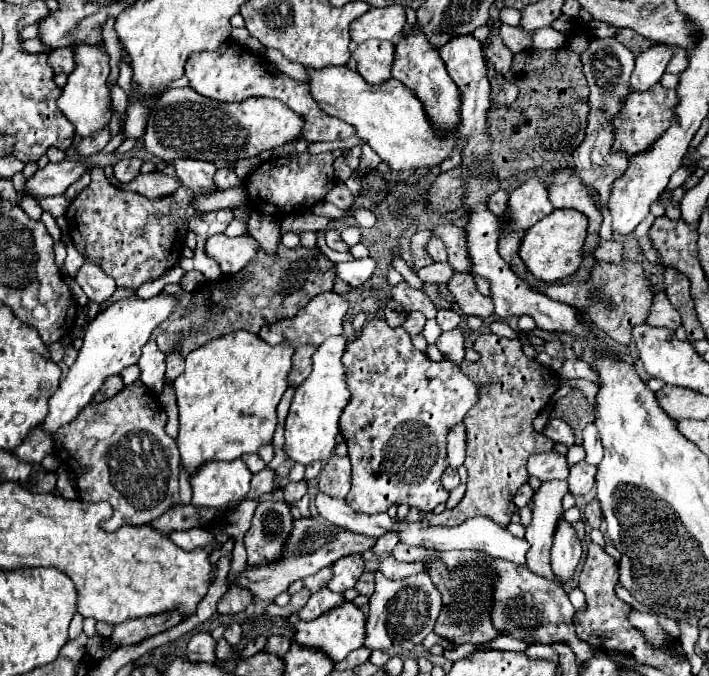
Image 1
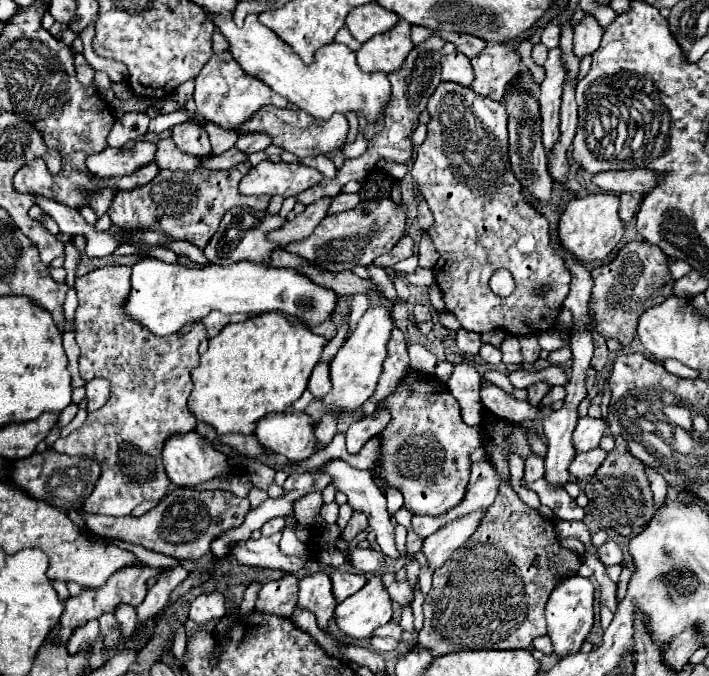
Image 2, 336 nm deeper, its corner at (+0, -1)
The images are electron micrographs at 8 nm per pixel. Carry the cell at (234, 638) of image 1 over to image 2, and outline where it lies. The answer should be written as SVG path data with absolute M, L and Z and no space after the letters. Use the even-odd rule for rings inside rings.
M220 592L200 594L190 604L190 618L196 624L218 622L222 616L226 616L226 606L224 606L224 596Z

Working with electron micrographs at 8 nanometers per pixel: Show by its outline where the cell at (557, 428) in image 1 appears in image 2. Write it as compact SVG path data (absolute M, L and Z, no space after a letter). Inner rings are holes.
M482 378L480 396L482 396L482 404L486 406L488 412L492 412L494 416L500 416L504 420L516 422L516 424L520 424L522 420L536 420L540 414L540 410L536 406L516 400L512 394L504 392L500 386L496 386L484 378Z

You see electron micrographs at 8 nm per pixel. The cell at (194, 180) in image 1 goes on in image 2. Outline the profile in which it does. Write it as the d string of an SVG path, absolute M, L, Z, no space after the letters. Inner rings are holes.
M182 122L182 124L176 124L172 128L172 138L176 142L176 146L186 152L186 154L192 154L192 156L208 156L212 150L210 150L210 140L208 140L208 134L206 130L202 130L202 126L198 122Z

